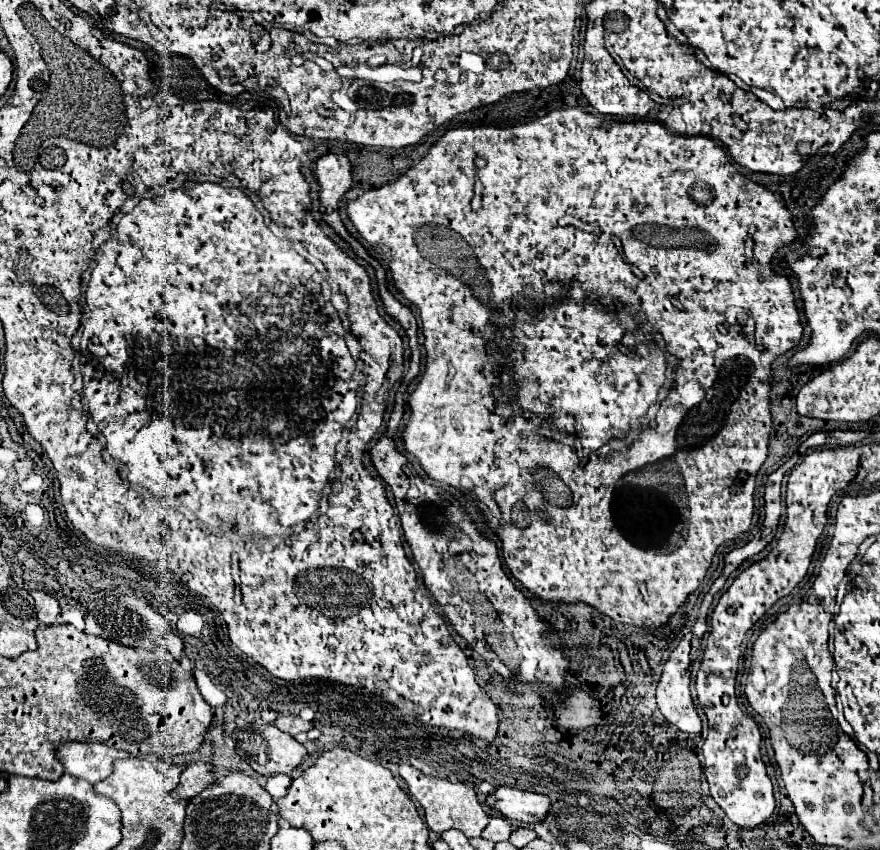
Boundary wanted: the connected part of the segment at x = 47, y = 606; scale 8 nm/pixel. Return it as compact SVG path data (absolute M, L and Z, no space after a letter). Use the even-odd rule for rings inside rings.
M32 592L32 598L36 600L36 616L42 624L56 624L56 616L60 614L60 606L58 600L46 592Z

